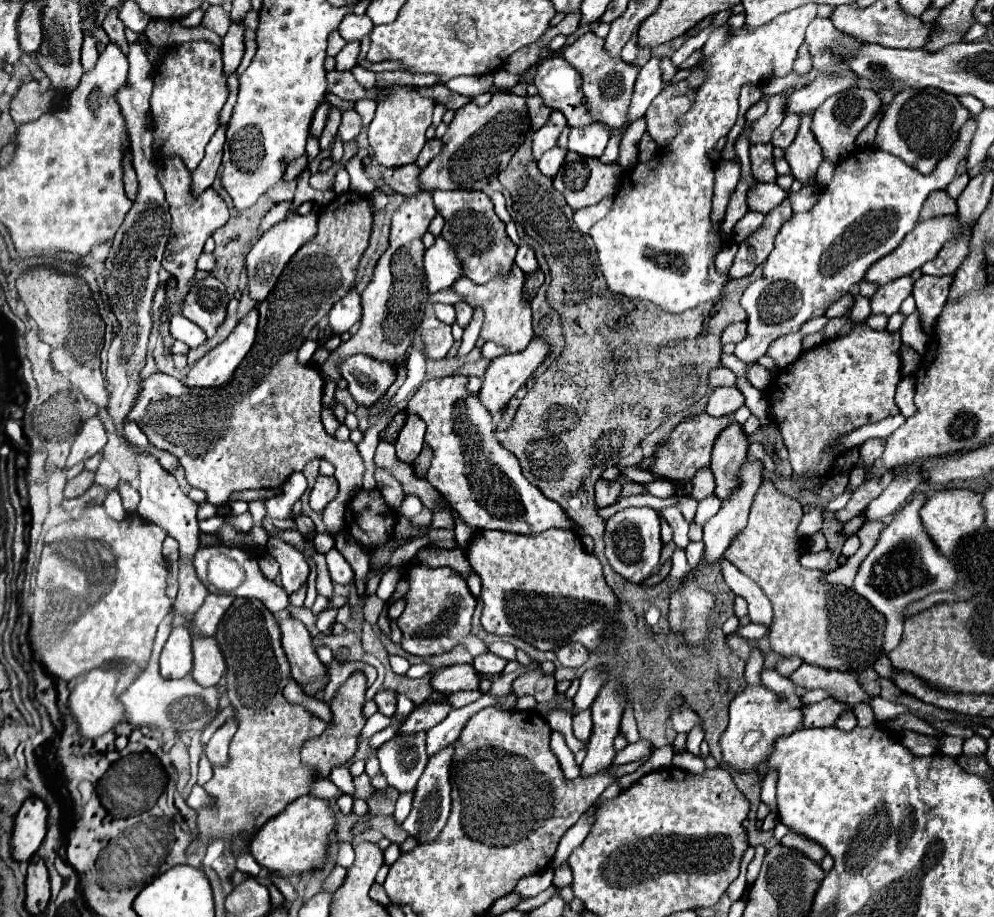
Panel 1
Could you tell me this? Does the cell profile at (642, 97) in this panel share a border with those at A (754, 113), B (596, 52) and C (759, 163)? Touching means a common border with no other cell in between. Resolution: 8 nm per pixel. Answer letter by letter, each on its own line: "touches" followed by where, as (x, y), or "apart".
A: apart
B: touches (631, 95)
C: apart

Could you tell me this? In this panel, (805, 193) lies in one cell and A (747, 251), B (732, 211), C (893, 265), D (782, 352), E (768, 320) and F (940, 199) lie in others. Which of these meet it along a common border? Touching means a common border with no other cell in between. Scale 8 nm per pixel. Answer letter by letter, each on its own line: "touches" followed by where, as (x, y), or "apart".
A: touches (790, 204)
B: apart
C: apart
D: apart
E: touches (812, 208)
F: apart

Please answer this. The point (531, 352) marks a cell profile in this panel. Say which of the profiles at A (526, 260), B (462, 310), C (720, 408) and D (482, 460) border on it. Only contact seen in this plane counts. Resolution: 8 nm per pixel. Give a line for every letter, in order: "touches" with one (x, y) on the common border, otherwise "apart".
A: apart
B: apart
C: apart
D: touches (485, 406)

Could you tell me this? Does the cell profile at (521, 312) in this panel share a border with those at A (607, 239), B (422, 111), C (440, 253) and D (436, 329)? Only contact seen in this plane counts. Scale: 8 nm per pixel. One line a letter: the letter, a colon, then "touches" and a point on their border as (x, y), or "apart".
A: apart
B: apart
C: touches (456, 280)
D: apart

